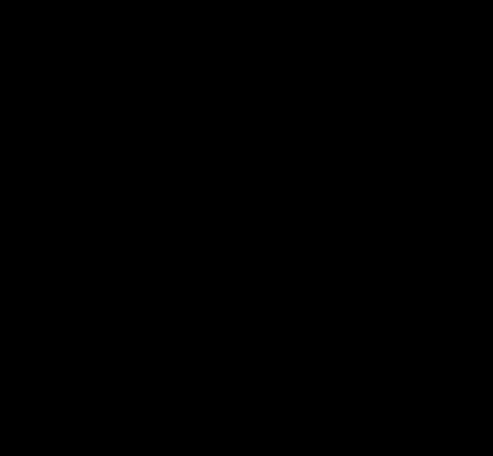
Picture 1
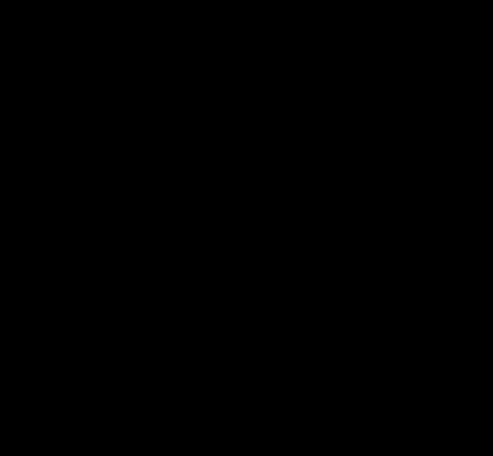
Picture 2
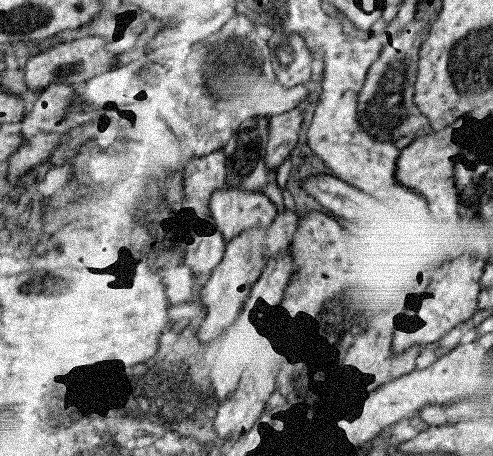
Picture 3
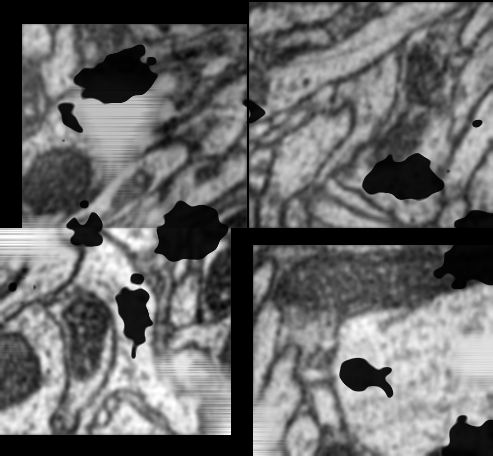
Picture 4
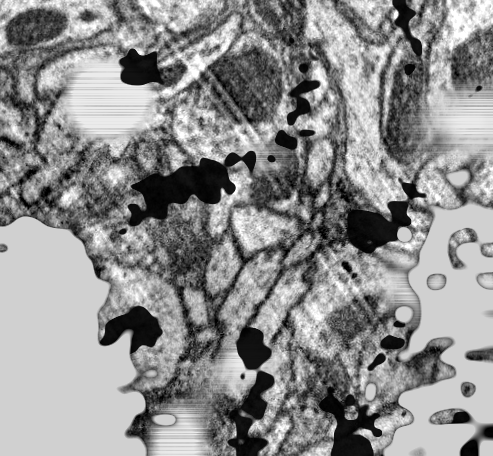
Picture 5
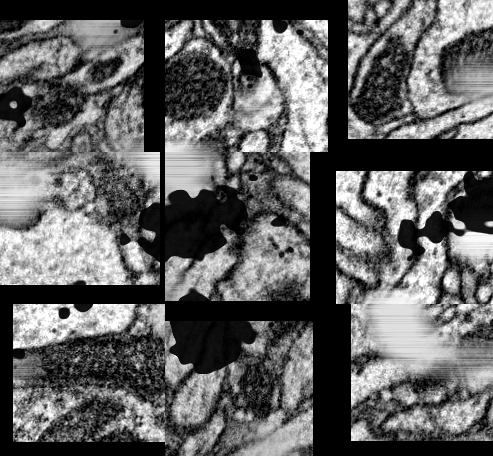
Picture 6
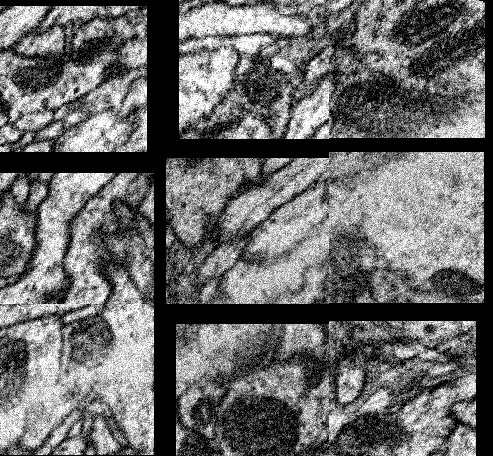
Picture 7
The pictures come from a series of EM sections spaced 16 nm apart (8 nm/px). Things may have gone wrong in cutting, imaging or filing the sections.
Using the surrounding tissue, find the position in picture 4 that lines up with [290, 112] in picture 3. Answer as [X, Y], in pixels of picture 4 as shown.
[181, 326]

